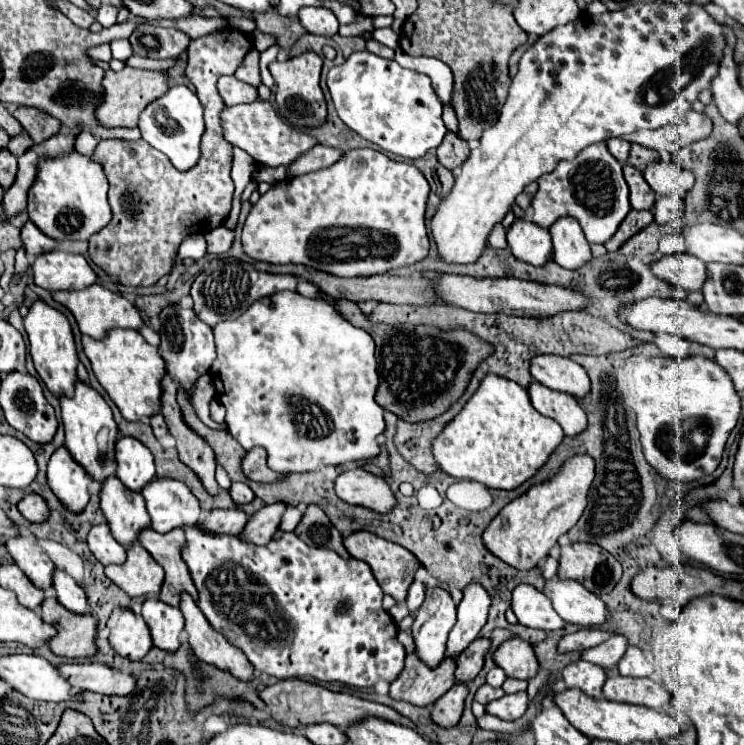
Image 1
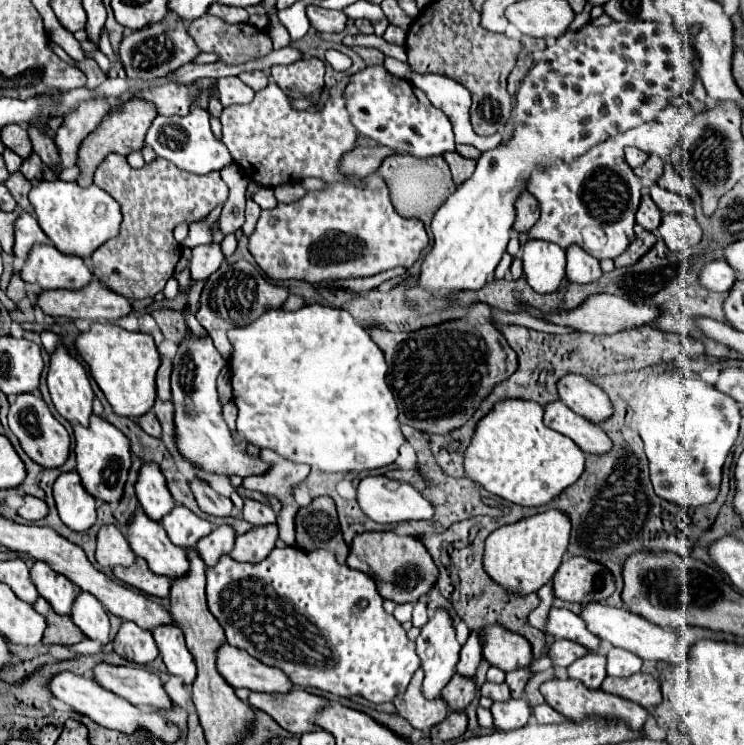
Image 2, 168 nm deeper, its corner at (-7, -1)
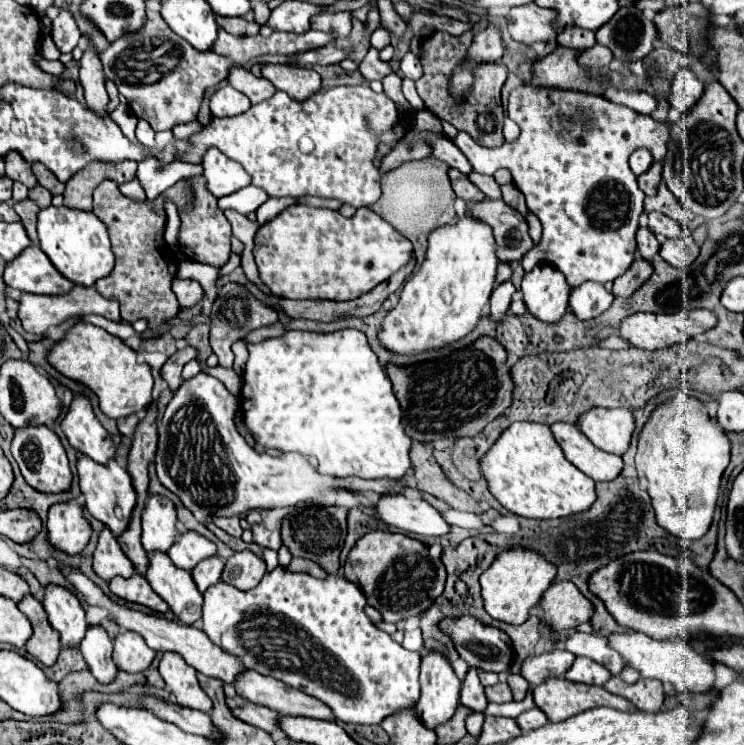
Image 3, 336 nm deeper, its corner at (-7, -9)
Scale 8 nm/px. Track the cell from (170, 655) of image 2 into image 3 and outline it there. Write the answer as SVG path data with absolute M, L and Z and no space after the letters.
M173 651L163 653L161 663L159 663L159 673L165 679L169 691L177 697L179 705L199 709L199 711L211 709L211 699L199 687L195 669L183 663L183 657L173 655Z

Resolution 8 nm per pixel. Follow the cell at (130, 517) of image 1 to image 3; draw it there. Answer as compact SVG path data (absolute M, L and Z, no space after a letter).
M147 553L149 565L145 579L165 599L171 611L187 625L201 619L203 595L191 579L191 571L181 571L167 559L167 553Z

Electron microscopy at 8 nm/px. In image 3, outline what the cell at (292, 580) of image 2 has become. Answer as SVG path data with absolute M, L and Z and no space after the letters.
M277 565L273 571L265 573L265 577L261 579L261 583L257 587L253 587L251 591L237 591L237 587L231 587L229 583L215 583L211 585L205 593L203 593L203 617L201 617L201 629L209 635L209 639L221 647L223 643L223 651L235 655L241 659L241 663L247 667L247 669L253 669L261 675L271 675L295 689L301 689L317 699L321 699L327 707L331 707L331 711L335 713L335 717L339 721L345 721L345 723L363 723L363 725L375 725L375 723L381 723L387 715L395 713L397 709L403 709L403 707L409 707L411 703L417 703L419 699L419 663L421 663L421 655L415 653L415 651L407 651L401 643L393 641L393 637L381 629L375 627L375 623L365 615L363 607L367 605L367 599L365 595L359 591L359 587L351 581L347 581L345 577L333 577L333 575L327 575L325 579L317 579L309 573L295 573L295 571L289 571L287 567L283 565Z

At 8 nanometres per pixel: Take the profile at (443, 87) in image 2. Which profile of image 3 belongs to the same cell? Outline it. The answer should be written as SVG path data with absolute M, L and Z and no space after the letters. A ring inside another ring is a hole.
M531 85L511 91L507 115L521 129L519 139L513 143L487 149L463 131L457 131L453 141L479 173L493 175L497 169L507 167L515 187L525 195L527 207L539 217L543 235L541 241L523 255L523 269L531 271L539 263L551 263L563 271L571 287L587 279L597 283L615 281L635 259L635 231L645 199L627 159L639 147L649 147L654 161L662 161L667 155L667 143L671 141L671 123L655 121L651 115L637 113L599 95ZM573 107L589 115L611 115L611 119L593 131L585 131L583 137L577 139L585 143L575 143L563 139L559 129L549 123L551 115L569 115Z

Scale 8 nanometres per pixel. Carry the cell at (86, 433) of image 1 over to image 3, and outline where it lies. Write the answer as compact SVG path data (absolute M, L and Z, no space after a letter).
M81 453L77 459L77 473L79 473L81 493L85 495L87 511L95 519L103 521L115 535L123 533L131 519L131 511L135 507L135 489L131 485L131 477L127 469L119 467L115 459L109 459L109 463L103 465L103 463L95 463L93 459L87 459L87 455Z

